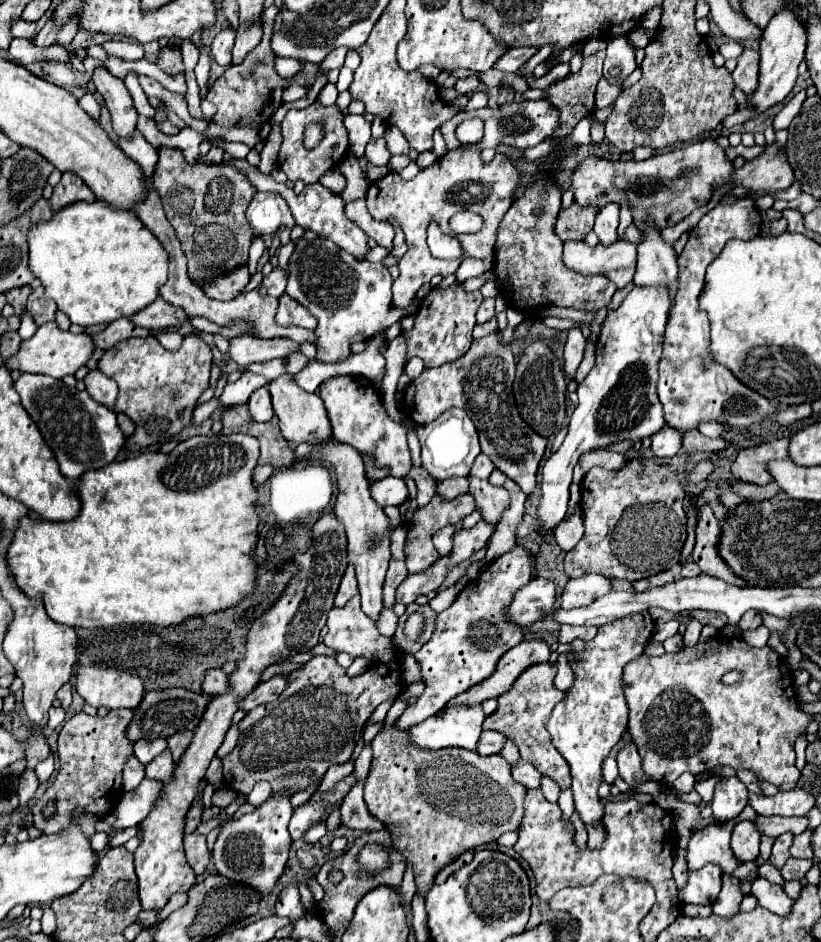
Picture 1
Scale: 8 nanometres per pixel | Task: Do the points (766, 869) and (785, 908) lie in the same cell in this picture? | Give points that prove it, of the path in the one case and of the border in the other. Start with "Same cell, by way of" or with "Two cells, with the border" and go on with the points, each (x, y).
Two cells, with the border (760, 877), (764, 877), (764, 879), (767, 879), (768, 881), (770, 881), (770, 883), (779, 885), (780, 887), (784, 888)

